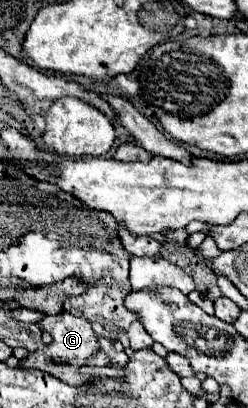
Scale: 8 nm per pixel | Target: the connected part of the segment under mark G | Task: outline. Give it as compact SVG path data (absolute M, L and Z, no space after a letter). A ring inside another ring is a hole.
M60 312L56 316L44 316L36 324L52 336L52 342L46 348L42 348L38 352L30 352L26 358L22 358L20 368L36 368L36 370L48 372L54 378L58 378L66 384L72 384L72 386L82 386L82 384L88 384L88 382L96 380L96 376L88 376L88 374L80 372L80 368L86 366L86 360L90 356L94 356L94 352L100 350L98 334L92 330L92 324L88 324L82 318L72 316L68 312Z

